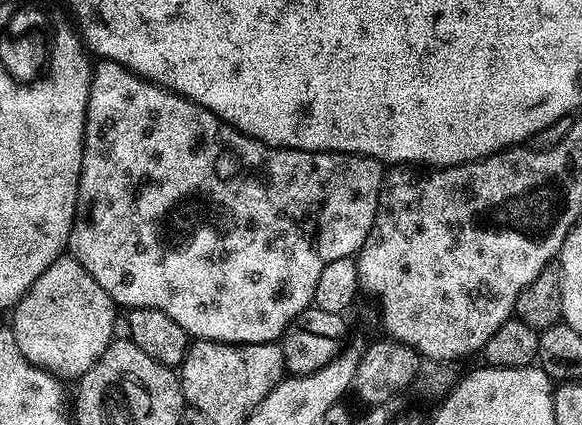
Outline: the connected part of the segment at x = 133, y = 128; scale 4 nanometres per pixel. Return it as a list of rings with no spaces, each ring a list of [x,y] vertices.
[[[100,60],[100,61],[99,61],[99,62],[98,62],[98,64],[99,64],[99,66],[97,66],[97,67],[96,67],[96,66],[94,66],[94,68],[92,68],[92,69],[91,69],[91,86],[90,86],[90,87],[89,87],[89,103],[88,103],[88,104],[87,104],[87,118],[86,118],[86,119],[85,119],[85,135],[84,135],[84,136],[83,136],[83,158],[82,158],[82,159],[81,159],[81,171],[80,171],[80,172],[79,172],[79,189],[78,189],[78,191],[77,191],[77,207],[76,207],[76,208],[75,208],[75,218],[73,218],[73,227],[72,227],[72,228],[71,228],[71,234],[70,234],[70,235],[69,235],[69,239],[68,239],[68,240],[67,240],[67,249],[68,249],[68,250],[69,250],[69,253],[70,253],[70,256],[72,256],[72,257],[74,257],[74,259],[75,259],[75,261],[76,261],[76,262],[77,262],[77,263],[81,263],[81,267],[85,267],[85,271],[89,271],[89,275],[93,275],[93,279],[97,279],[97,283],[101,283],[101,287],[102,287],[102,288],[103,288],[103,289],[104,289],[104,290],[105,290],[105,291],[106,291],[106,292],[107,292],[107,293],[108,293],[108,294],[109,294],[109,296],[110,296],[110,297],[112,297],[112,298],[113,298],[113,299],[114,299],[114,300],[115,300],[115,304],[116,304],[116,306],[119,306],[119,307],[126,307],[126,308],[127,308],[127,309],[156,309],[156,310],[157,310],[157,311],[165,311],[165,315],[169,315],[169,319],[173,319],[173,323],[177,323],[177,327],[181,327],[181,328],[182,328],[182,329],[184,329],[184,331],[185,331],[185,332],[187,332],[187,335],[188,335],[188,338],[191,338],[191,339],[198,339],[198,340],[200,340],[200,341],[221,341],[221,342],[223,342],[223,344],[224,344],[224,345],[256,345],[256,344],[257,344],[257,343],[265,343],[265,342],[266,342],[266,341],[270,341],[270,342],[272,342],[272,343],[275,343],[275,342],[278,342],[278,341],[279,341],[279,340],[280,340],[280,338],[282,338],[282,336],[283,336],[283,333],[284,333],[284,332],[285,332],[285,331],[286,331],[286,330],[287,330],[287,328],[288,328],[288,327],[289,327],[289,323],[290,323],[290,322],[291,322],[291,321],[292,321],[292,320],[293,320],[293,319],[297,319],[297,315],[301,315],[301,311],[305,311],[305,310],[306,310],[306,309],[309,309],[309,308],[312,308],[312,305],[313,305],[313,302],[314,302],[314,299],[315,299],[315,292],[316,292],[316,291],[317,291],[317,278],[319,278],[319,277],[320,277],[320,276],[321,276],[321,270],[323,270],[323,268],[325,268],[325,267],[326,267],[326,266],[327,266],[327,264],[329,264],[329,263],[333,263],[333,259],[345,259],[345,258],[346,258],[346,257],[355,257],[355,256],[356,256],[356,254],[358,254],[358,251],[359,251],[359,249],[360,249],[360,247],[362,247],[362,246],[363,246],[363,244],[364,244],[364,243],[365,243],[365,239],[366,239],[366,238],[367,238],[367,235],[368,235],[368,233],[369,233],[369,231],[370,231],[370,230],[371,230],[371,228],[372,228],[372,227],[373,227],[373,219],[374,219],[374,218],[375,218],[375,216],[376,216],[376,215],[377,215],[377,207],[378,207],[378,206],[379,206],[379,197],[380,197],[380,196],[381,196],[381,194],[382,194],[382,193],[383,193],[383,186],[384,186],[384,184],[385,184],[385,172],[384,172],[384,173],[383,173],[383,169],[384,169],[384,170],[385,170],[385,165],[384,165],[384,162],[382,162],[382,161],[374,161],[374,160],[373,160],[373,158],[372,158],[372,157],[360,157],[360,156],[359,156],[359,154],[358,154],[358,153],[310,153],[310,152],[309,152],[309,151],[301,151],[301,150],[300,150],[300,149],[275,149],[275,148],[274,148],[274,147],[272,147],[272,146],[271,146],[271,145],[263,145],[263,144],[261,144],[261,143],[260,143],[260,142],[259,142],[259,141],[255,141],[255,140],[253,140],[253,139],[252,139],[252,137],[246,137],[246,135],[244,135],[244,133],[238,133],[238,131],[236,131],[236,129],[234,129],[234,127],[233,127],[233,126],[232,126],[232,125],[227,125],[227,124],[225,124],[225,123],[224,123],[224,121],[223,121],[223,120],[221,120],[221,118],[220,118],[220,117],[218,117],[218,116],[217,116],[217,115],[213,115],[213,114],[212,114],[212,113],[211,113],[211,112],[209,112],[209,111],[208,111],[208,110],[207,110],[207,109],[206,109],[206,108],[205,108],[205,107],[201,107],[201,106],[200,106],[200,105],[198,105],[198,104],[197,104],[197,103],[193,103],[193,102],[192,102],[192,101],[191,101],[191,100],[190,100],[190,99],[189,99],[189,98],[188,98],[188,97],[180,97],[180,96],[179,96],[179,94],[177,94],[177,93],[172,93],[172,92],[171,92],[171,90],[170,90],[170,89],[165,89],[165,88],[163,88],[163,86],[161,86],[161,85],[157,85],[157,84],[155,84],[155,82],[154,82],[154,81],[147,81],[147,80],[145,80],[145,79],[144,79],[144,77],[139,77],[139,76],[137,76],[137,74],[136,74],[136,73],[133,73],[133,72],[131,72],[131,70],[130,70],[130,69],[127,69],[127,68],[126,68],[126,67],[124,67],[124,66],[123,66],[123,65],[122,65],[122,64],[121,64],[121,63],[117,63],[117,62],[116,62],[116,61],[105,61],[105,60]]]

